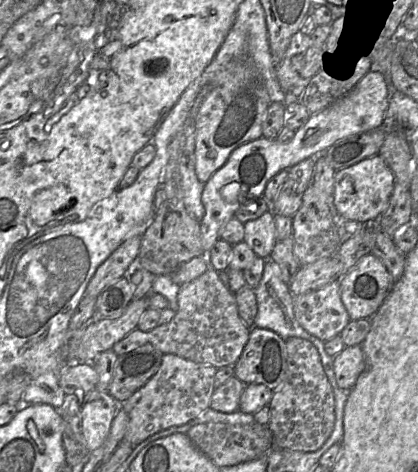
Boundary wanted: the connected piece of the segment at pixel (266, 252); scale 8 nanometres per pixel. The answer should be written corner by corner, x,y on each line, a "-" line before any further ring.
266,211
259,218
244,223
244,242
256,256
268,259
276,243
274,214

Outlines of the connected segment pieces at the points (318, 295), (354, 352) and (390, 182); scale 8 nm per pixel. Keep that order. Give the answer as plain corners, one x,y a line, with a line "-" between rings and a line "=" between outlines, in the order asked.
337,279
321,289
294,296
293,306
299,324
323,342
340,335
350,321
=
345,346
333,357
333,369
338,386
346,392
349,391
365,369
361,346
=
378,154
335,172
333,203
336,211
347,222
376,223
388,207
395,185
395,176

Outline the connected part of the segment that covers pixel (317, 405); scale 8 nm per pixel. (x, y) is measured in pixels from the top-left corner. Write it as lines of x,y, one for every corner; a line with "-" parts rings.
291,337
285,341
287,351
287,372
282,385
273,391
269,404
268,428
273,435
273,447
298,452
315,452
330,437
335,424
335,398
333,389
324,372
317,348
308,340

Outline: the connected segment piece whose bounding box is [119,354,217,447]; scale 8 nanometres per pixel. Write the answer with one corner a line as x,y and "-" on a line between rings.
164,354
156,374
120,407
126,412
128,422
124,440
133,447
162,430
181,426
208,409
215,390
217,369
197,364
173,354

